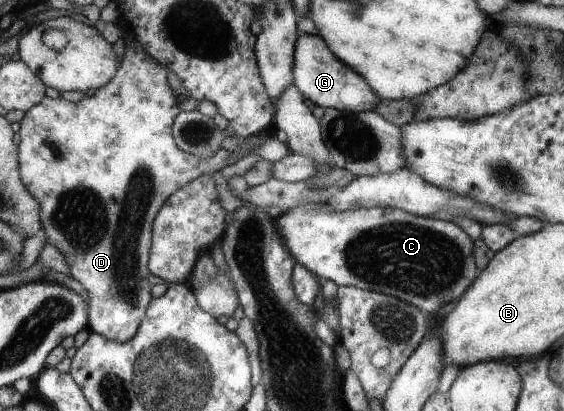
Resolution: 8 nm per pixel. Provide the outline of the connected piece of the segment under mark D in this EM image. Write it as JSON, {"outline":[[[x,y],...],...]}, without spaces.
{"outline":[[[119,17],[119,21],[123,27],[123,38],[126,41],[126,46],[122,60],[120,61],[120,67],[114,79],[107,85],[104,85],[103,88],[95,90],[92,97],[84,97],[77,103],[69,102],[61,96],[58,98],[48,98],[45,96],[39,104],[35,104],[24,113],[24,116],[20,119],[18,135],[21,140],[21,177],[24,184],[31,191],[32,196],[40,202],[40,221],[43,223],[46,241],[64,254],[64,258],[69,264],[68,274],[75,281],[79,281],[85,287],[85,291],[88,291],[89,331],[103,334],[106,338],[113,341],[124,342],[129,341],[139,331],[139,327],[148,313],[150,304],[155,299],[146,277],[151,275],[148,265],[152,247],[152,225],[155,223],[155,217],[159,215],[160,209],[168,201],[168,197],[179,188],[197,179],[201,174],[214,174],[227,165],[233,165],[240,157],[233,157],[227,150],[223,149],[219,150],[212,158],[202,160],[179,149],[174,140],[172,125],[175,116],[181,112],[179,104],[183,100],[175,95],[175,91],[171,89],[171,85],[167,80],[167,67],[148,54],[148,51],[141,45],[141,42],[135,39],[131,27],[125,23],[123,18]]]}

